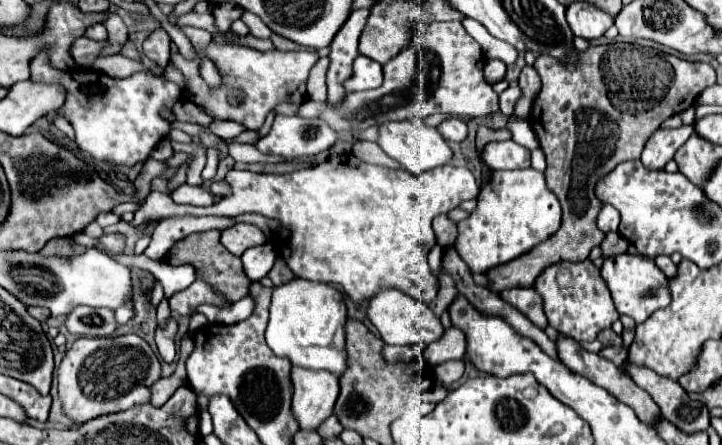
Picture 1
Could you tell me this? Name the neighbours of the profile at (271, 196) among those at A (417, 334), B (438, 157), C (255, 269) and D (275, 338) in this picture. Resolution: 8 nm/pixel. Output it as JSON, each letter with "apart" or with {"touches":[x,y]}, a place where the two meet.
{"A":{"touches":[399,291]},"B":{"touches":[424,171]},"C":{"touches":[274,248]},"D":{"touches":[322,281]}}

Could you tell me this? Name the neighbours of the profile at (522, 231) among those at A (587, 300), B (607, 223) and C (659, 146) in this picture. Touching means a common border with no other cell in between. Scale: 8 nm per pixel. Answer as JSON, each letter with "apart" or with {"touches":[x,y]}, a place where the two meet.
{"A":"apart","B":"apart","C":"apart"}

